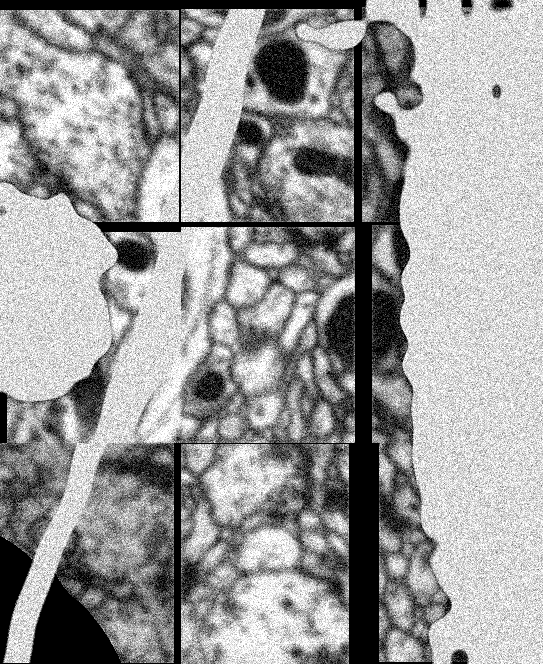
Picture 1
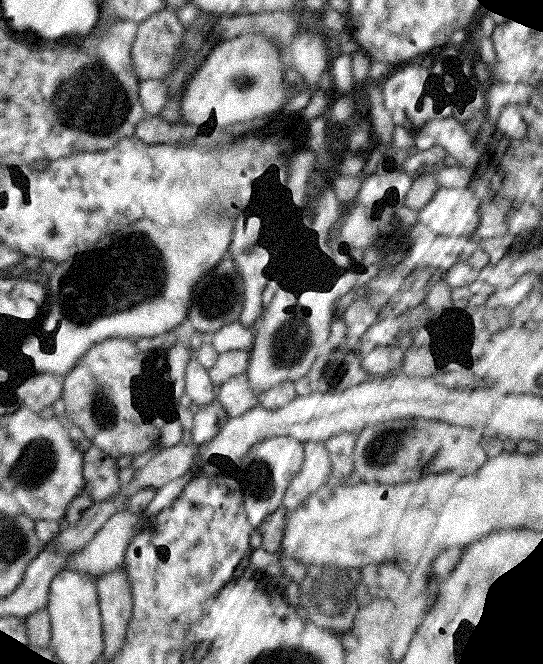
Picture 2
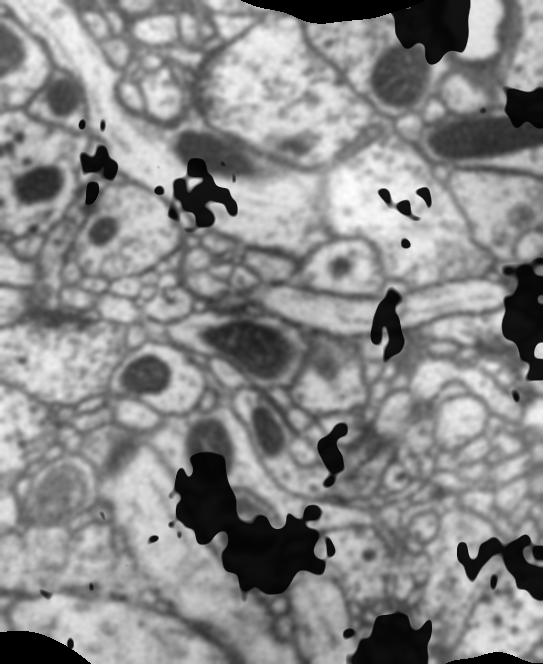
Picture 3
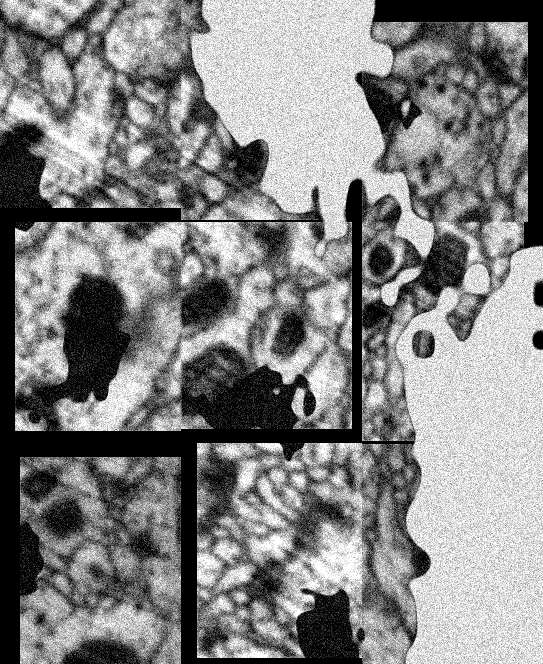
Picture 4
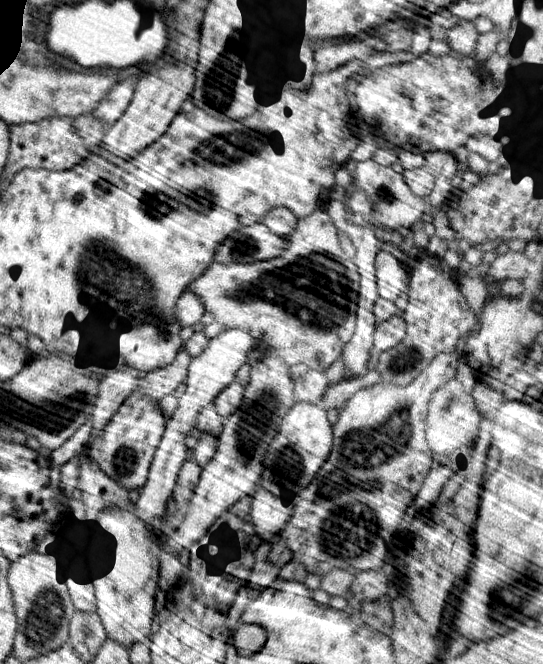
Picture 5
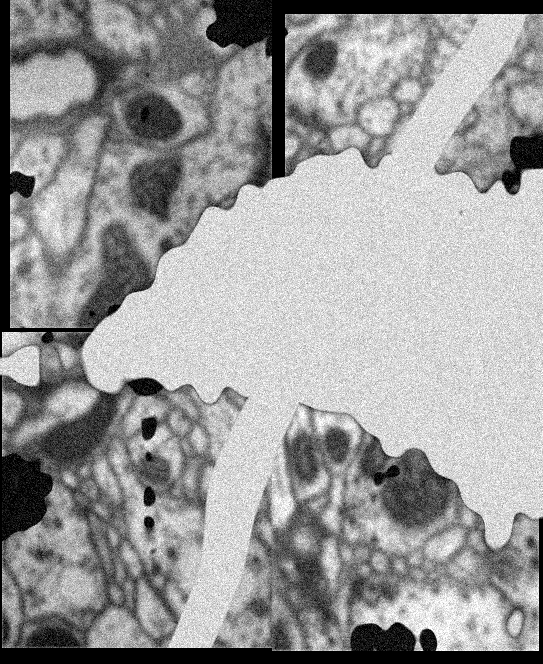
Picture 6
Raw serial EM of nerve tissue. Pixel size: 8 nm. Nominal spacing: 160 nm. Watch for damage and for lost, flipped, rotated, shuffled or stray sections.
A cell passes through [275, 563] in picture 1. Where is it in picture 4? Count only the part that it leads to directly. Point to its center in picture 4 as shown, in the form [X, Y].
[205, 568]

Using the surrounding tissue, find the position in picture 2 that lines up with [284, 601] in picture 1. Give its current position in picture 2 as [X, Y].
[496, 179]

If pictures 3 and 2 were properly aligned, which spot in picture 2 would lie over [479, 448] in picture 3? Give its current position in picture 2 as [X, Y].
[482, 204]

